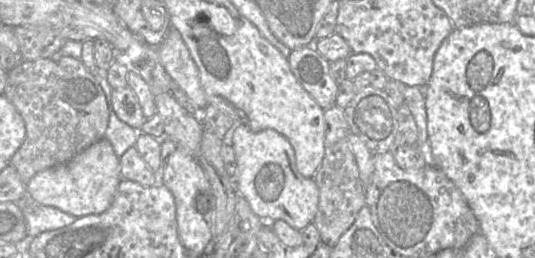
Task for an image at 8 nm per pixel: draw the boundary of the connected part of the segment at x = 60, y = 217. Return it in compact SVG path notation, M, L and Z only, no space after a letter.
M31 199L16 203L21 203L27 226L27 235L21 242L29 242L43 232L68 226L77 219L57 208L40 205Z

